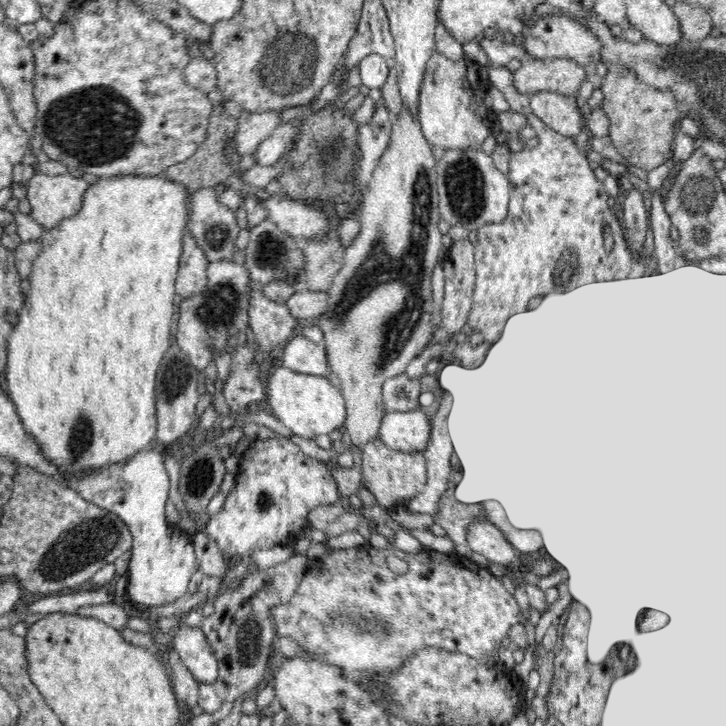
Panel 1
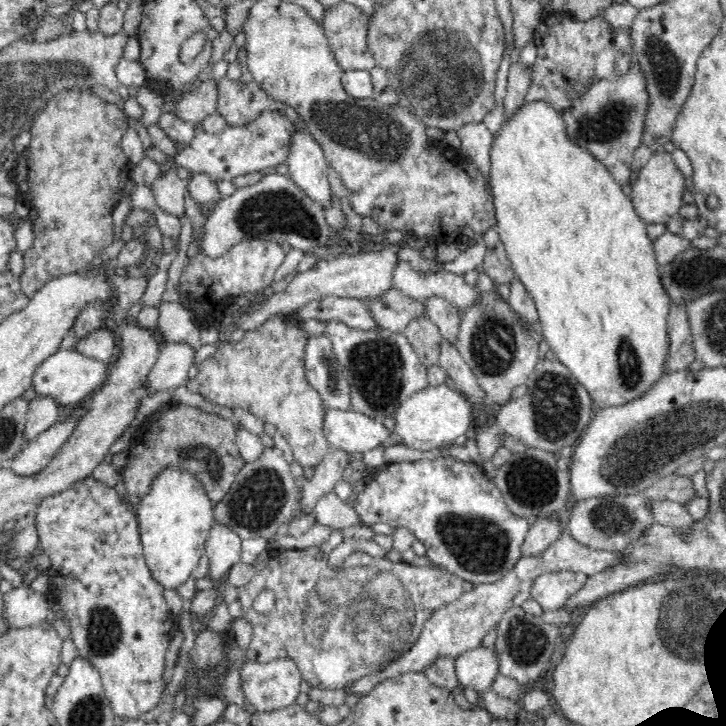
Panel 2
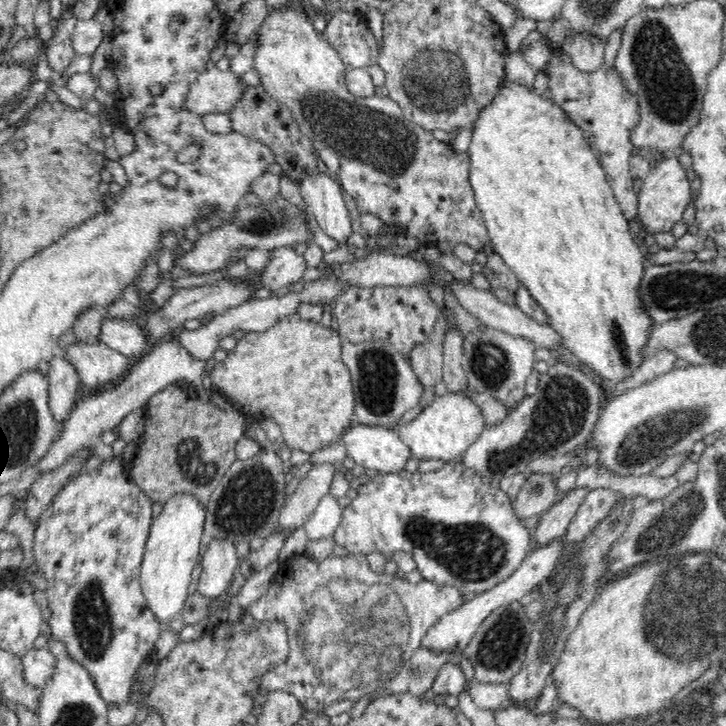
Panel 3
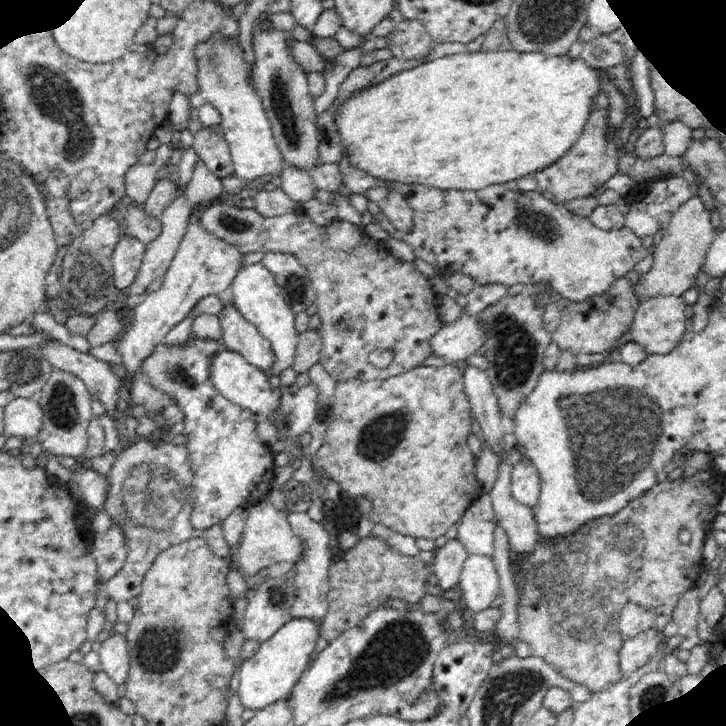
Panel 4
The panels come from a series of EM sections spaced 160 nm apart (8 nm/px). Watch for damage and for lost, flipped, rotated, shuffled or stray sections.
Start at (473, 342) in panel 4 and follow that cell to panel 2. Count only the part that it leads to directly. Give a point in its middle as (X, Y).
(308, 169)

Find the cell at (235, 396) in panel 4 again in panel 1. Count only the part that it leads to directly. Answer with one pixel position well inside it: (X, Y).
(402, 432)

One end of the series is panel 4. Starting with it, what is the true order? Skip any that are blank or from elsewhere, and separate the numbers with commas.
4, 3, 2, 1

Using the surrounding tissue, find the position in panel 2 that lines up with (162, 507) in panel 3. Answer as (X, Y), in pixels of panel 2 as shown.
(154, 506)

